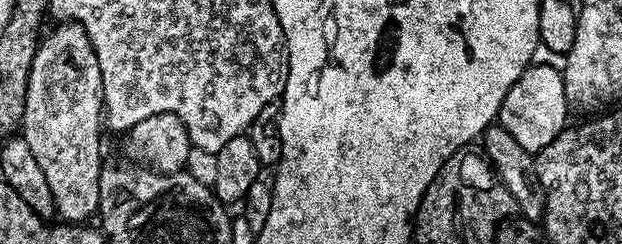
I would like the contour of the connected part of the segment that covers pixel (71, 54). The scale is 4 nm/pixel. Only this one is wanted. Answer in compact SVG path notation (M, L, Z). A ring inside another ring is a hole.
M60 21L55 24L56 28L52 32L45 34L41 38L34 57L32 58L32 68L28 74L28 88L26 88L26 97L24 98L24 117L22 120L22 138L26 145L30 145L30 153L34 153L34 161L42 165L42 173L46 173L46 182L50 185L50 193L56 202L56 215L61 220L67 221L72 225L80 225L97 214L99 209L99 177L102 170L100 163L100 123L102 127L102 116L104 109L104 90L102 89L102 69L98 69L98 57L94 53L94 45L90 45L90 37L81 23L75 21Z

